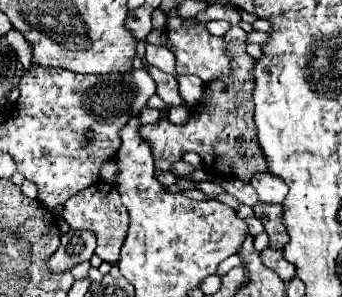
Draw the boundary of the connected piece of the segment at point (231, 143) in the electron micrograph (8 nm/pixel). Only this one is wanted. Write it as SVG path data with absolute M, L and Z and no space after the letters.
M232 26L224 40L228 44L228 50L232 52L232 76L228 80L214 80L212 84L206 84L202 100L198 102L196 114L190 116L190 120L184 126L177 126L164 120L158 120L156 124L146 124L140 128L144 132L144 140L152 144L152 154L156 168L162 172L168 172L174 162L182 160L184 152L196 152L204 160L204 168L212 174L224 174L224 176L236 176L244 182L250 182L254 174L266 172L268 162L264 158L264 152L258 144L256 126L252 126L254 116L254 58L246 52L248 46L248 34L240 26Z

